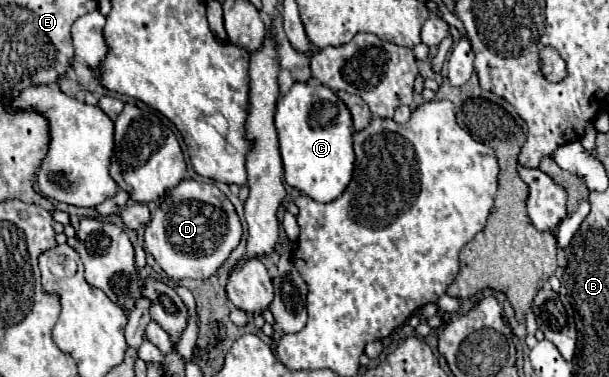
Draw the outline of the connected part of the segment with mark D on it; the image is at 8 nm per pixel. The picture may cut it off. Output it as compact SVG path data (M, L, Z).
M182 179L160 203L158 211L154 213L150 225L146 227L144 243L146 249L152 253L152 257L158 261L158 265L166 271L166 275L172 281L190 277L190 279L208 279L218 271L218 267L228 259L230 251L240 243L242 237L242 225L234 211L234 205L228 201L228 197L214 185L206 181L194 181L194 179Z

